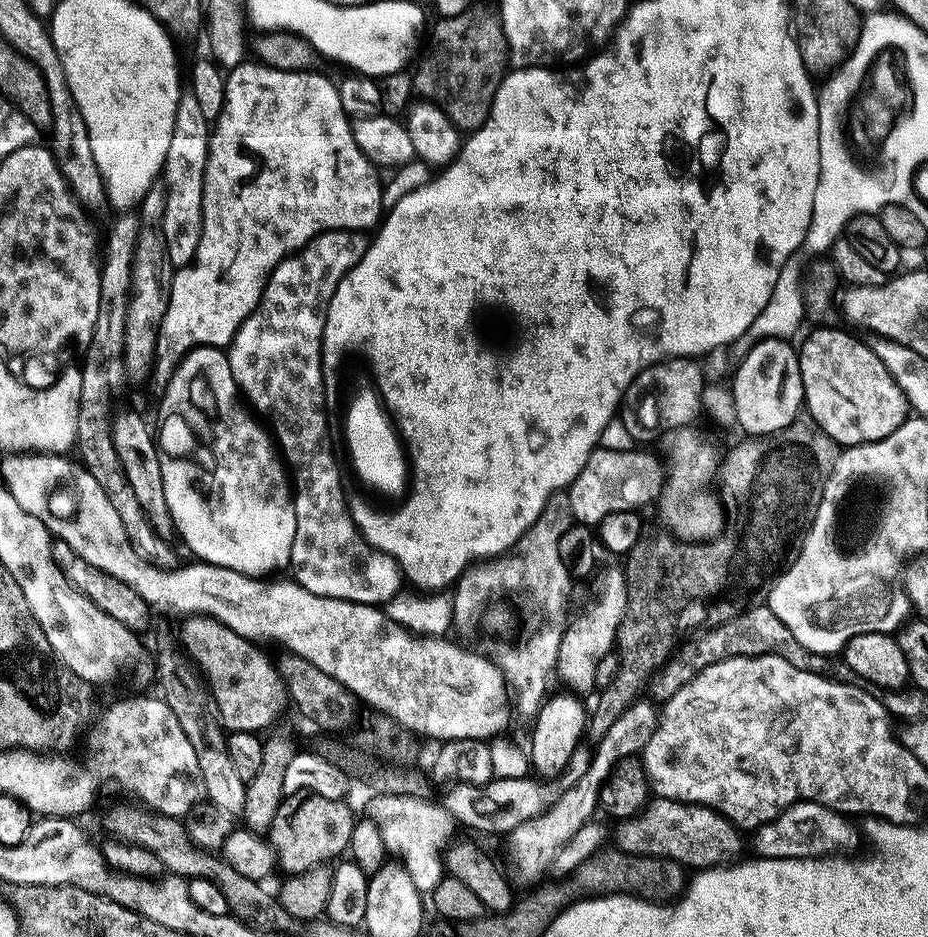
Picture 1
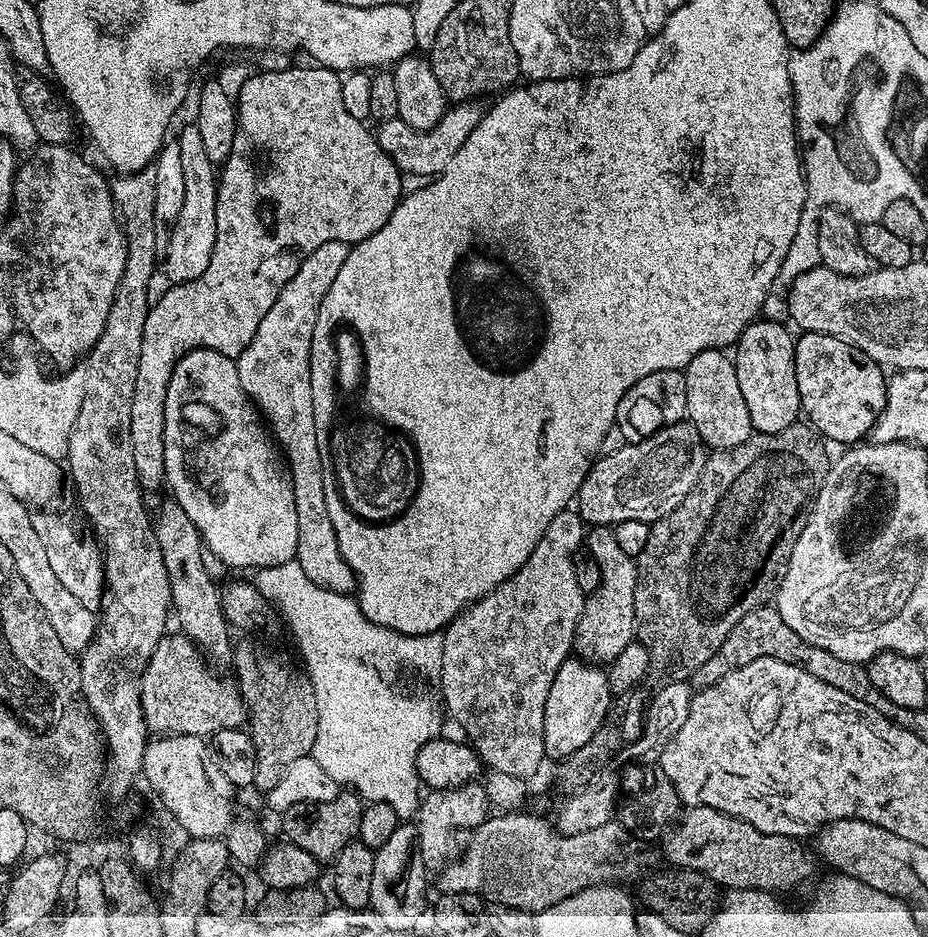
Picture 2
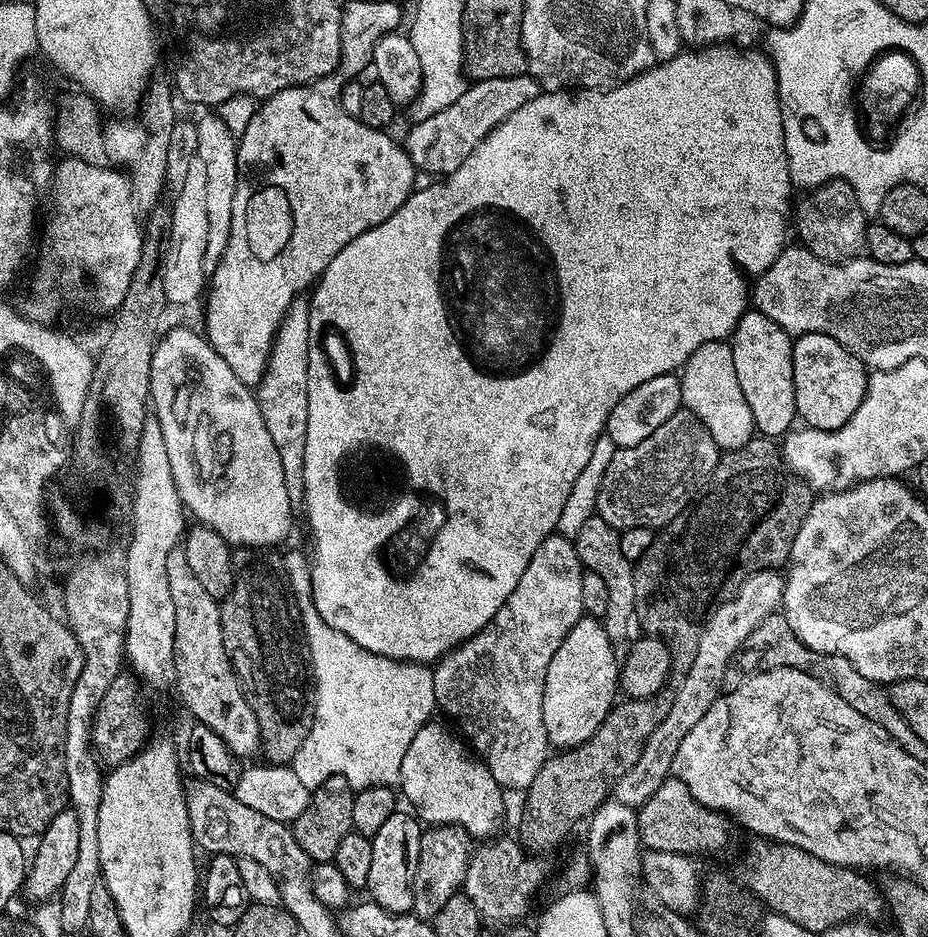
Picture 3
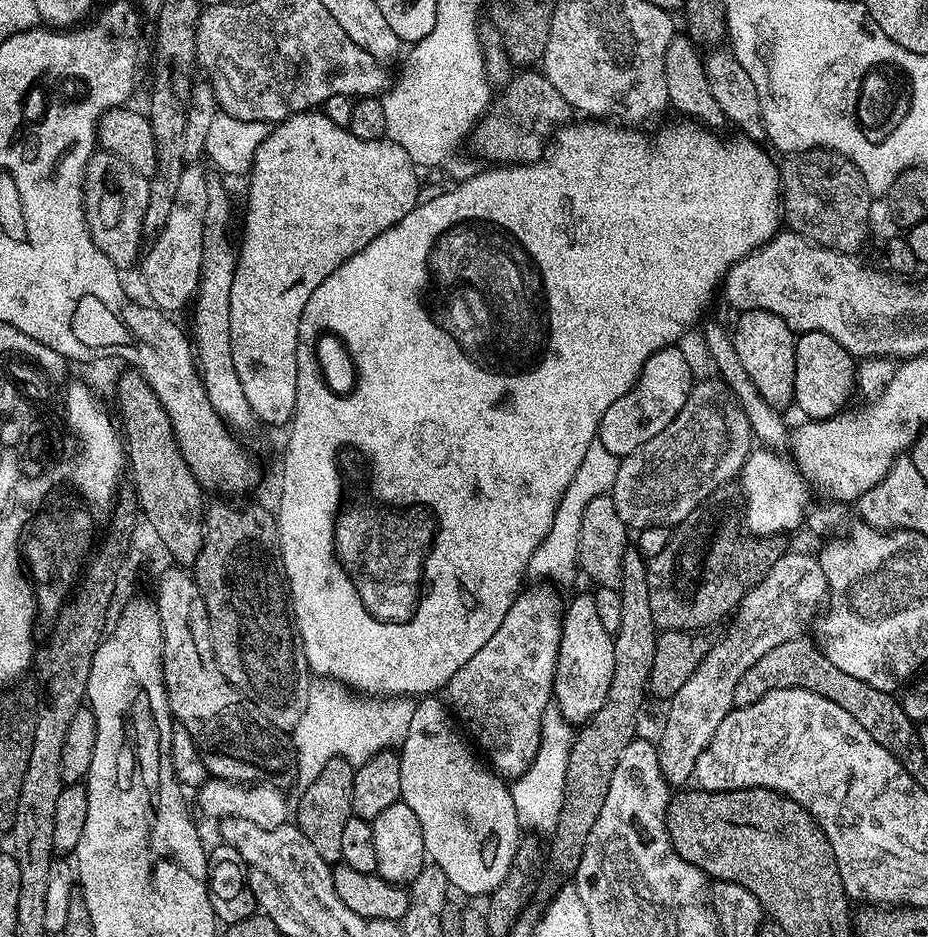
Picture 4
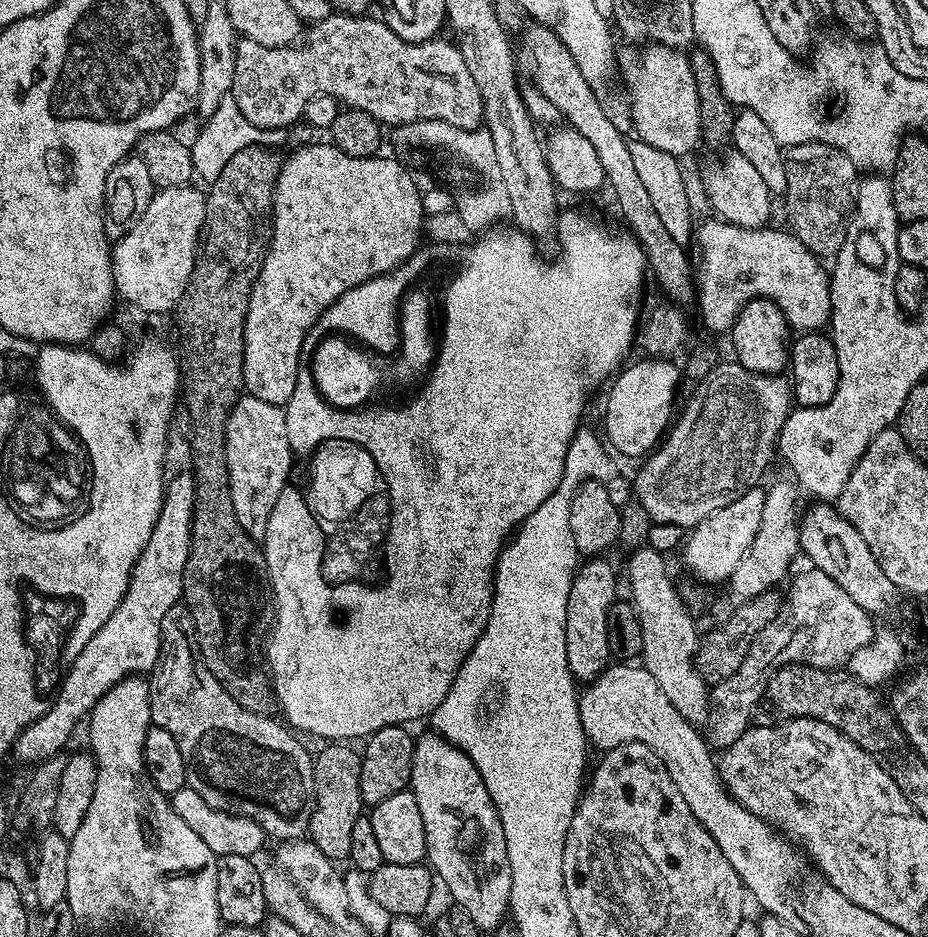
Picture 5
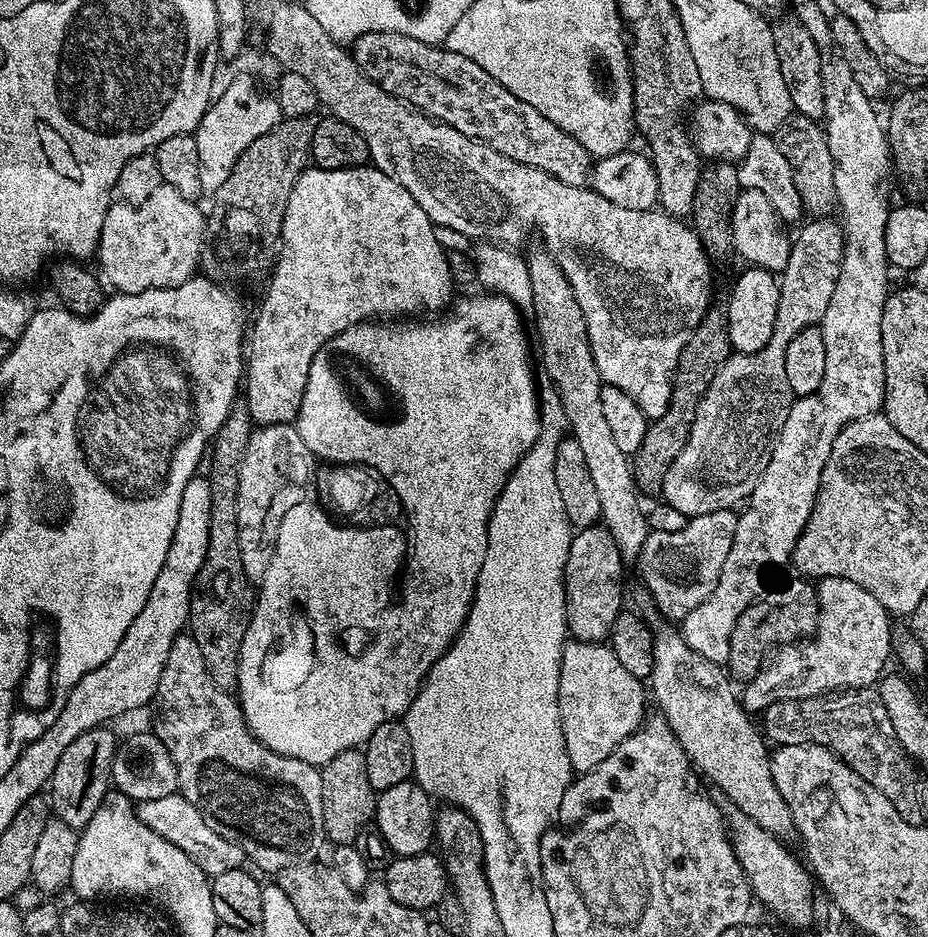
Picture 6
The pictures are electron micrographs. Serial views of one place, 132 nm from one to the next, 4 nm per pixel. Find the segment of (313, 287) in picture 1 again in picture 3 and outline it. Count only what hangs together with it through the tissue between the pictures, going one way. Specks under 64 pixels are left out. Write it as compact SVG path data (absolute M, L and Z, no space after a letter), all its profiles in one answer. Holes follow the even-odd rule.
M298 298L282 318L280 329L268 355L264 377L255 389L256 400L278 446L278 458L282 458L282 478L286 478L286 494L294 506L303 505L306 500L304 487L304 455L306 454L306 422L308 421L308 399L306 398L306 366L310 354L310 304L307 299Z

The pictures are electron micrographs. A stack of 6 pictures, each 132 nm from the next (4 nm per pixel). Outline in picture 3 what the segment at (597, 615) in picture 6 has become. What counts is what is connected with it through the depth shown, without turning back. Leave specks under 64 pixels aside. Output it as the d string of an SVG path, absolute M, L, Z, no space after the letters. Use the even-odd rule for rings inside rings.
M585 614L581 616L578 623L572 627L570 634L566 634L566 638L562 638L562 646L558 646L554 658L550 658L550 666L546 669L546 690L542 690L542 726L546 726L546 738L553 749L567 750L586 743L598 730L598 726L602 726L602 722L609 719L610 713L618 700L618 685L620 683L618 652L616 656L616 652L612 648L615 648L614 641L606 634L603 623L601 623L597 617Z

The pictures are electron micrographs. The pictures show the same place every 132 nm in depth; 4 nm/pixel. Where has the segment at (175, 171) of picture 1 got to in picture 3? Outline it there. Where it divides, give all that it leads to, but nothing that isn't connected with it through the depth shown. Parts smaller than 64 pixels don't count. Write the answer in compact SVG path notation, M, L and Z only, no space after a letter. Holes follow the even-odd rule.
M195 158L186 169L186 178L182 180L182 190L175 193L171 201L172 233L168 235L168 248L164 252L162 266L162 286L166 286L166 298L169 305L192 304L201 299L206 288L204 259L206 258L206 236L210 234L206 219L206 169L204 163Z

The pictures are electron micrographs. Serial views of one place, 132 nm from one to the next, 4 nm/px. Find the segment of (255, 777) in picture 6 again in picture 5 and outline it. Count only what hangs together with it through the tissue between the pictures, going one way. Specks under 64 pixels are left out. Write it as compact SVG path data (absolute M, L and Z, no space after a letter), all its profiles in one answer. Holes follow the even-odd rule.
M176 603L172 609L167 610L166 616L162 620L160 656L157 658L156 667L150 672L148 689L150 690L150 714L153 725L174 734L174 742L178 742L178 750L182 750L182 758L188 763L187 787L196 790L210 807L216 808L218 811L232 813L233 816L244 816L247 819L252 819L254 823L260 824L265 837L272 839L273 836L273 841L299 840L307 833L308 823L312 817L312 805L316 798L314 770L312 769L313 753L311 751L308 753L304 749L303 742L300 741L303 739L295 731L285 727L279 719L277 719L278 721L271 720L273 718L271 715L246 710L241 704L234 702L234 698L230 698L230 694L226 694L226 690L220 685L218 678L214 678L214 674L210 674L208 667L204 665L204 658L200 655L200 647L196 645L194 618L190 618L188 609L184 607L183 603Z

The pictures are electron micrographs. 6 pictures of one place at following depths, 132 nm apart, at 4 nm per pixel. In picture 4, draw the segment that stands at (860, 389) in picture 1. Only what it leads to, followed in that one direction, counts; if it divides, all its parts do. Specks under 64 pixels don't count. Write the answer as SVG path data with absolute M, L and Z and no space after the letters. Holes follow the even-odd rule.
M801 332L796 338L796 369L794 370L795 407L805 412L808 420L831 420L845 410L848 399L858 388L857 361L830 334Z

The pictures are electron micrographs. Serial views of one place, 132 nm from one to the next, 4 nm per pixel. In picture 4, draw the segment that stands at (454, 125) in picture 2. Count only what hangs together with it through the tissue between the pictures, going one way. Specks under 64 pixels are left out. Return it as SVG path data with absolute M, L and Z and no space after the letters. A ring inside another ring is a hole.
M524 70L513 75L503 89L504 101L497 112L489 111L471 131L470 142L480 156L492 160L488 162L535 162L540 159L550 137L556 129L573 119L574 110L550 86L543 71Z

